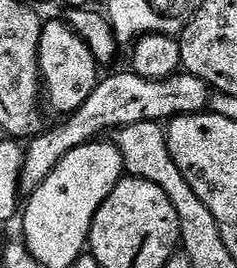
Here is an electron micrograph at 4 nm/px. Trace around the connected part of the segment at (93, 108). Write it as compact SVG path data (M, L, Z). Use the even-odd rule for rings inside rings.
M133 71L114 73L111 77L103 76L92 95L88 95L82 106L63 120L66 121L63 125L58 125L55 129L47 128L25 146L26 159L22 164L22 175L18 184L21 196L30 198L42 186L44 179L52 175L52 171L60 163L60 159L68 155L68 151L91 144L103 136L105 129L117 131L145 121L166 123L173 118L183 117L186 113L207 112L211 105L210 84L185 71L173 73L164 81L149 81Z

